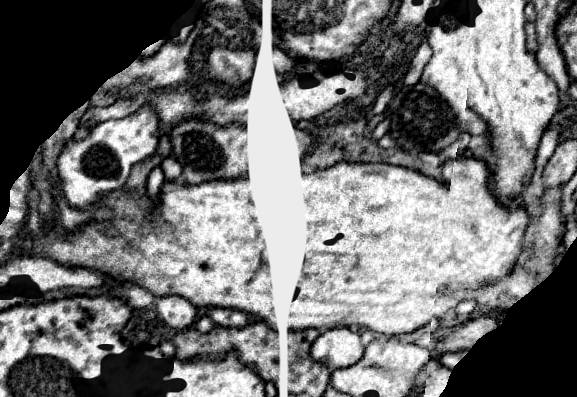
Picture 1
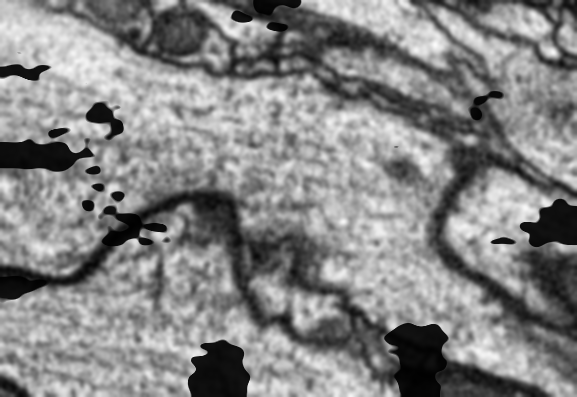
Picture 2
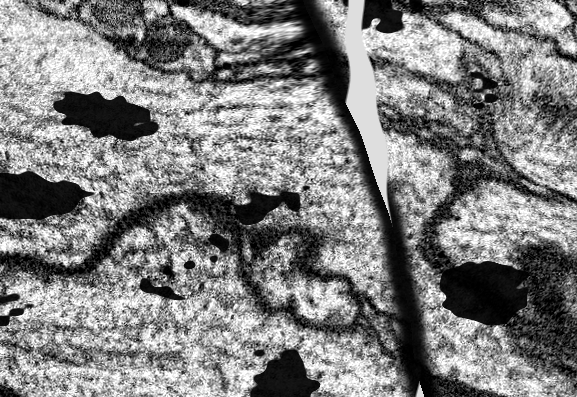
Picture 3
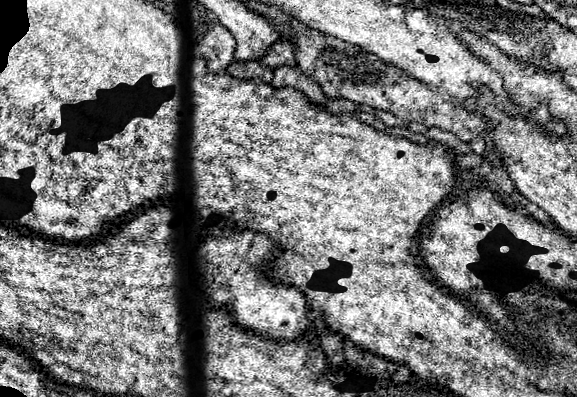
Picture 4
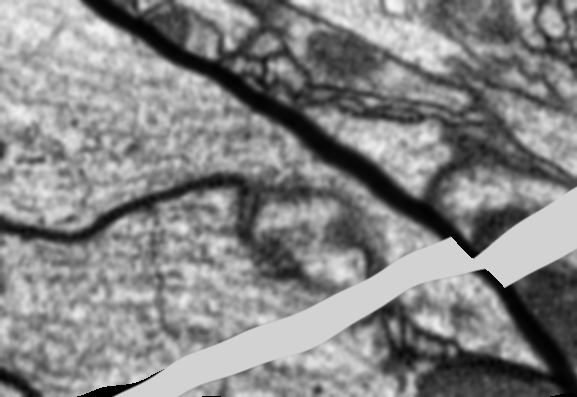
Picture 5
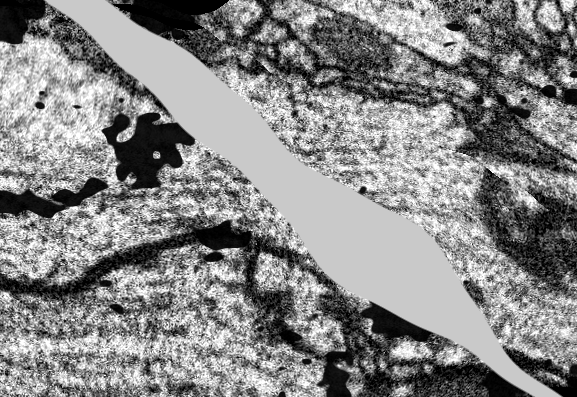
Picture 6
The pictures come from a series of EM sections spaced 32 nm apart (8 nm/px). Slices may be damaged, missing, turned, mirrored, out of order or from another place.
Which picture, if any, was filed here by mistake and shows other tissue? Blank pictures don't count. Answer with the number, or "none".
1

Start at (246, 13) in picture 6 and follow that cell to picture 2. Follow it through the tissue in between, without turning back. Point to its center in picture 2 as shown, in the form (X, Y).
(254, 37)

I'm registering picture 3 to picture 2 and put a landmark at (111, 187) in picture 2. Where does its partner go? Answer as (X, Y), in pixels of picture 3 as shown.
(98, 185)

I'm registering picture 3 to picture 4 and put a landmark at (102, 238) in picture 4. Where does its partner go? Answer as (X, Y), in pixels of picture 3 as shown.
(93, 262)

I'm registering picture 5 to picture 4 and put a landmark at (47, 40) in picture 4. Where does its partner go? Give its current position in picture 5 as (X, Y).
(5, 60)

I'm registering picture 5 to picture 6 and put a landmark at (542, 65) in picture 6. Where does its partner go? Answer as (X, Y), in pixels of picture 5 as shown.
(541, 74)

